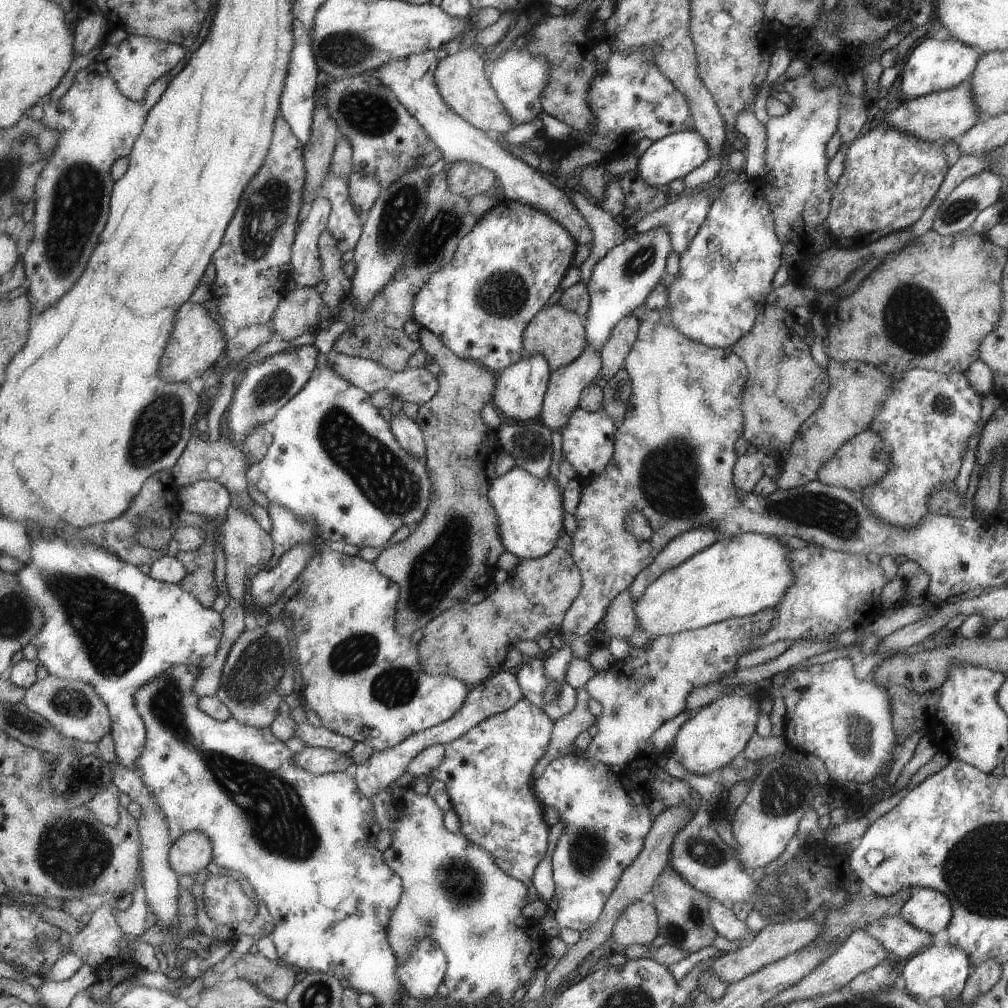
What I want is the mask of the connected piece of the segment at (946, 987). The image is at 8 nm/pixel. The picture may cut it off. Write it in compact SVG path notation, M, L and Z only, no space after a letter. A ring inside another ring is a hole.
M931 945L924 951L918 952L903 966L901 976L904 980L904 988L914 997L933 998L939 996L946 1004L952 1004L960 996L966 978L969 974L969 956L960 948L953 945Z

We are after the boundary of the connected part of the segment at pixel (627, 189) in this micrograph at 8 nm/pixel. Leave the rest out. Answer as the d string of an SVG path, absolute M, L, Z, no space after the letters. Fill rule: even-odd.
M636 170L621 173L617 178L624 194L624 203L614 219L625 229L635 227L640 218L672 198L665 188L648 185Z

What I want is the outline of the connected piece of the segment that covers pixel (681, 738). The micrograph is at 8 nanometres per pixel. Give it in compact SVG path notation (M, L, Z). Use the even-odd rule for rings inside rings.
M736 691L702 706L681 724L674 735L671 756L687 772L697 775L706 775L728 765L744 750L748 740L755 734L757 714L761 712L758 705L752 695Z

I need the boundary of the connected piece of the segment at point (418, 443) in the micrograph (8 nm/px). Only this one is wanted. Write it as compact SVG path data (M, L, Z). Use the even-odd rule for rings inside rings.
M399 411L390 416L388 423L391 425L398 445L402 446L403 450L425 459L423 437L417 423L411 417L407 417L403 411Z

